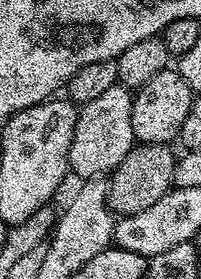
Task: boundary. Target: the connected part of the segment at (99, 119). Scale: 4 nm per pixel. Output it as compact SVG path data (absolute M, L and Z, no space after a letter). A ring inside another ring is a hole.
M113 82L103 92L98 92L86 105L78 108L76 130L68 150L70 172L78 178L102 178L113 172L135 146L132 130L134 92L119 82Z

